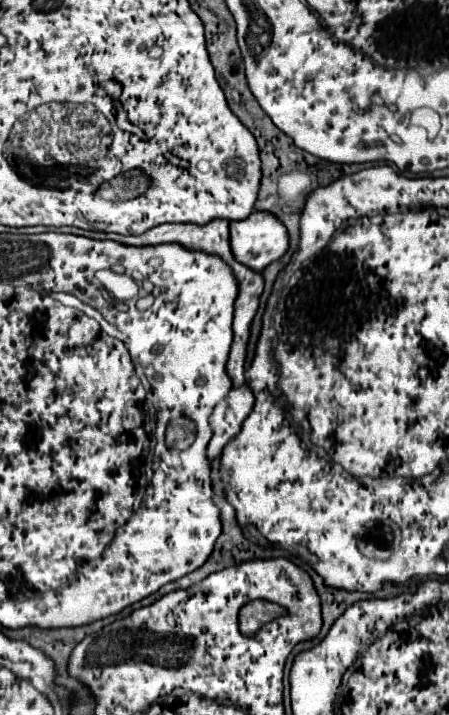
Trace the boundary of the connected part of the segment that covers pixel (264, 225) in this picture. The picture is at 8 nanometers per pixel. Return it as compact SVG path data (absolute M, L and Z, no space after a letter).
M252 212L248 220L238 220L236 224L230 224L230 250L240 264L252 268L254 272L260 272L288 250L288 236L284 228L276 224L276 216Z

